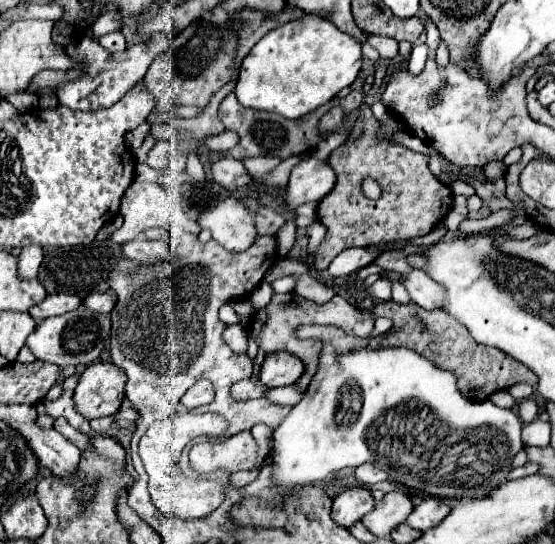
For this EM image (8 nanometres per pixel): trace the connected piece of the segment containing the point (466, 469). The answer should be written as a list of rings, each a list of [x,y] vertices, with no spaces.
[[[323,343],[321,353],[319,353],[319,367],[317,373],[313,375],[307,391],[303,393],[303,399],[291,409],[287,419],[273,431],[273,483],[279,489],[293,489],[301,485],[313,485],[313,483],[323,483],[331,477],[331,473],[343,469],[343,467],[359,467],[363,463],[373,463],[379,469],[385,469],[389,473],[389,479],[395,483],[401,483],[407,489],[423,491],[433,497],[445,497],[445,499],[481,499],[487,497],[493,489],[497,489],[503,481],[507,471],[513,469],[513,455],[523,449],[521,445],[521,419],[511,411],[511,409],[501,409],[489,399],[483,403],[469,401],[461,391],[457,389],[457,375],[453,371],[441,371],[437,365],[433,365],[427,357],[421,357],[413,349],[405,347],[379,347],[379,349],[369,349],[369,347],[357,347],[353,351],[335,351],[331,343]]]

